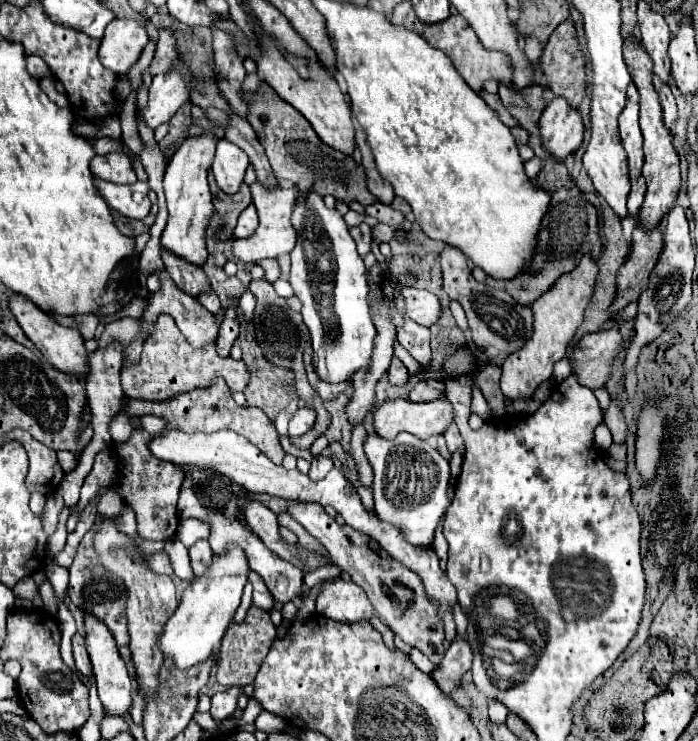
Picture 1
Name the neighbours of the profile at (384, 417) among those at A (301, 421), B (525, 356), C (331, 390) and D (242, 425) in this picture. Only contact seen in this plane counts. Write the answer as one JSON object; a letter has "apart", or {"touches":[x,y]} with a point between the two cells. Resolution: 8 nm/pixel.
{"A":"apart","B":"apart","C":"apart","D":"apart"}

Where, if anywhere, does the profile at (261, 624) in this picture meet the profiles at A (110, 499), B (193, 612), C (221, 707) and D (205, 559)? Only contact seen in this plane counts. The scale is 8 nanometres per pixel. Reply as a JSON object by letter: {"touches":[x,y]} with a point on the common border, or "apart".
{"A":"apart","B":{"touches":[223,636]},"C":{"touches":[239,685]},"D":"apart"}

